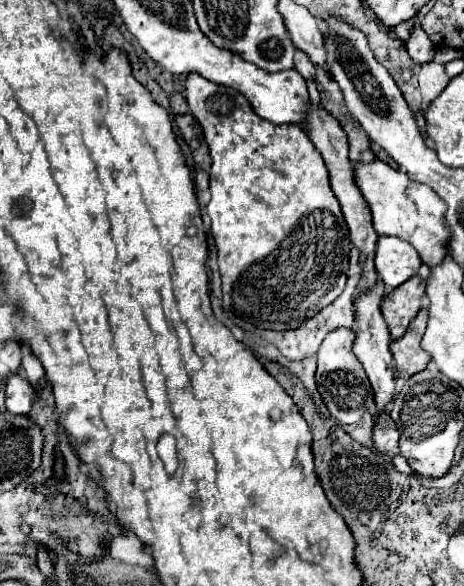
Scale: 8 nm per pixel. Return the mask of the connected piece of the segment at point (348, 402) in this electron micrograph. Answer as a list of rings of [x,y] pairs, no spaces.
[[[338,328],[332,330],[320,344],[318,348],[318,368],[316,368],[316,386],[318,392],[328,406],[330,414],[340,422],[340,424],[354,424],[362,418],[364,412],[374,410],[374,394],[372,386],[364,374],[364,368],[360,360],[352,352],[352,344],[356,340],[354,330],[348,328]]]

